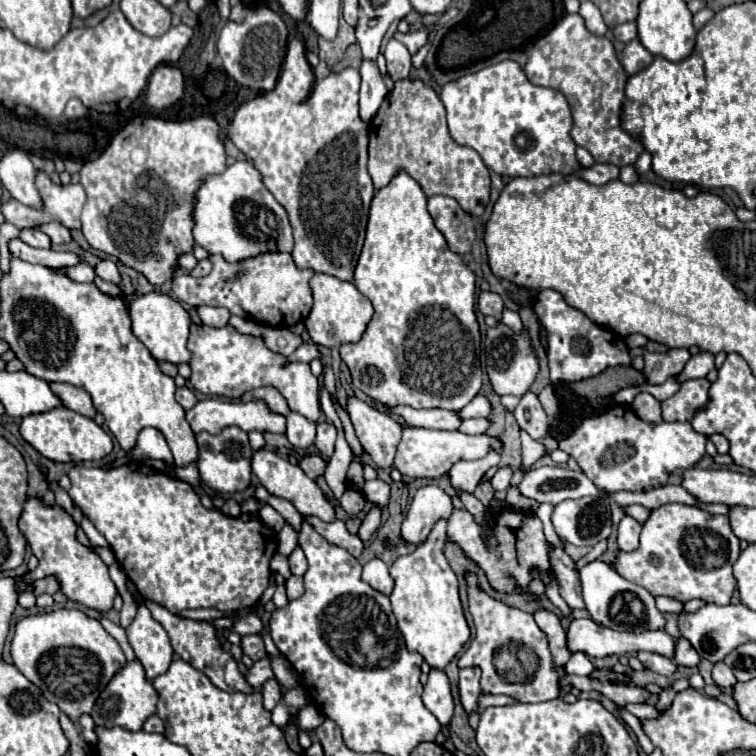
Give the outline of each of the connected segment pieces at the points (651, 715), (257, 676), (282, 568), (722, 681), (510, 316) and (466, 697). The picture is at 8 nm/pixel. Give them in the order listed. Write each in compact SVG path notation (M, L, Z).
M643 703L643 705L627 705L625 709L629 713L633 713L635 717L639 717L641 721L645 721L645 719L657 719L659 717L659 711L655 707L651 707L651 705L647 705L647 703Z
M265 657L265 659L255 661L255 665L247 671L247 675L245 675L245 677L247 677L249 685L253 685L253 689L261 689L265 681L273 679L273 669L271 669L269 659Z
M277 552L270 561L270 569L281 574L285 579L291 576L288 559Z
M715 663L715 667L713 667L713 681L719 687L733 687L737 683L737 679L733 675L733 669L727 667L725 663Z
M505 309L503 315L501 315L501 321L503 321L503 323L505 323L505 325L515 333L515 335L521 335L521 333L523 333L523 323L521 323L519 313Z
M479 667L459 669L459 697L461 697L461 705L467 711L467 715L479 711L479 697L483 695L479 679L481 679Z

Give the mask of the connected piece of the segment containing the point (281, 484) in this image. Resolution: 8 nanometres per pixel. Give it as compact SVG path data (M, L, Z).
M259 449L253 453L253 459L251 459L251 469L253 469L253 475L259 479L259 483L273 495L277 497L283 497L287 501L291 501L297 511L301 515L315 515L319 517L321 521L333 521L335 515L333 515L333 505L329 505L329 501L325 499L323 491L319 489L319 485L309 479L299 465L293 465L289 463L287 459L281 459L277 453L269 451L269 449Z

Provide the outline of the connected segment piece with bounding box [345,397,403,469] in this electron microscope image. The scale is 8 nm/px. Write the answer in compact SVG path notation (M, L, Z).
M347 397L345 411L351 417L355 435L361 441L365 453L373 459L377 467L389 469L393 465L395 449L401 441L403 427L389 415L369 407L357 397Z

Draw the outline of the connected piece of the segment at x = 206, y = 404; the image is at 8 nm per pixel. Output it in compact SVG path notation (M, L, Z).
M203 399L193 409L187 411L187 421L193 433L209 431L221 433L229 425L237 425L243 431L273 431L285 433L285 417L271 413L265 403L225 403L217 399Z

